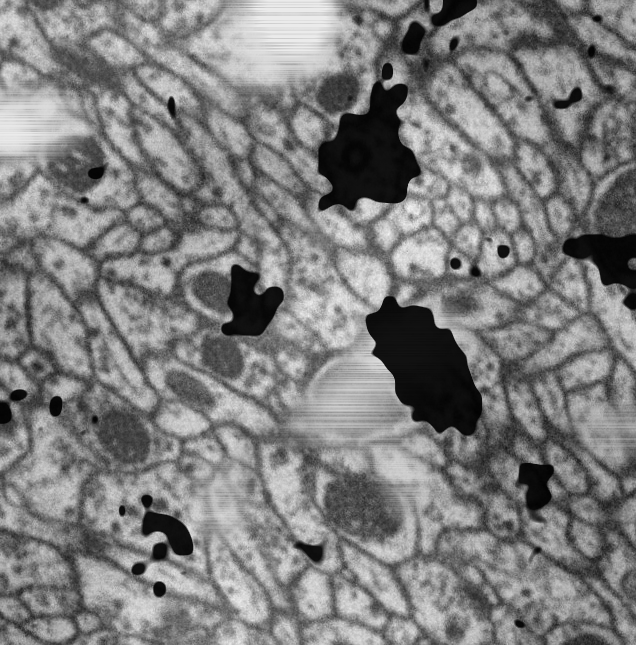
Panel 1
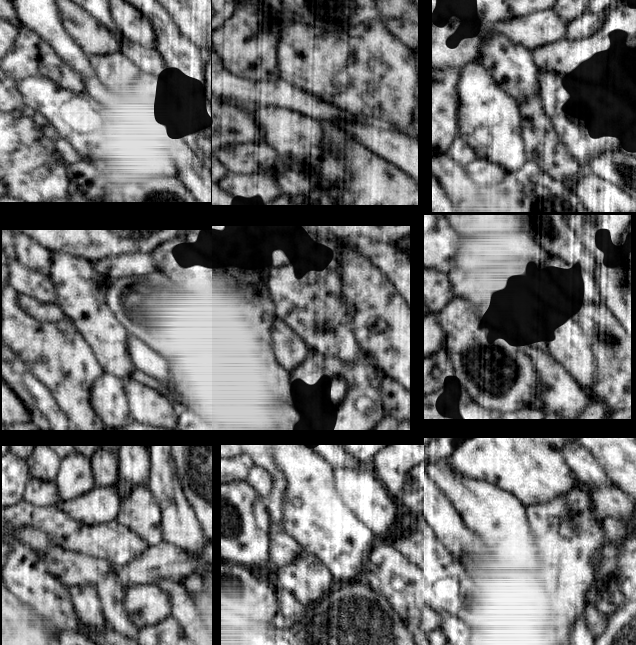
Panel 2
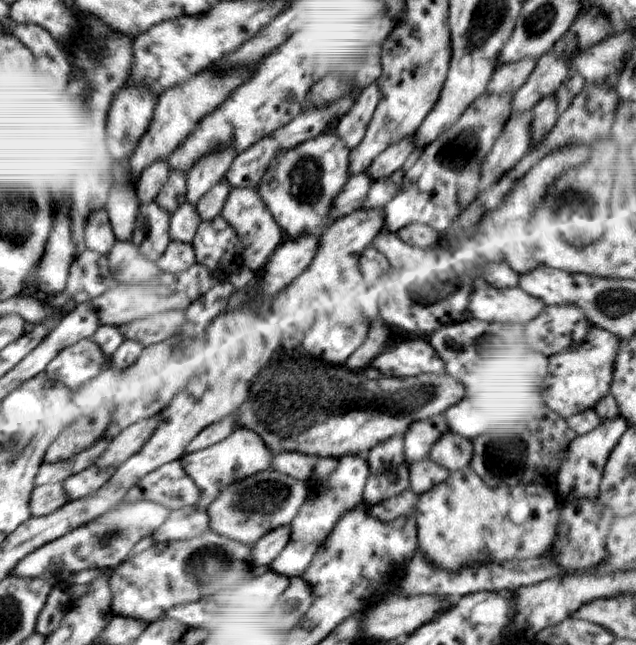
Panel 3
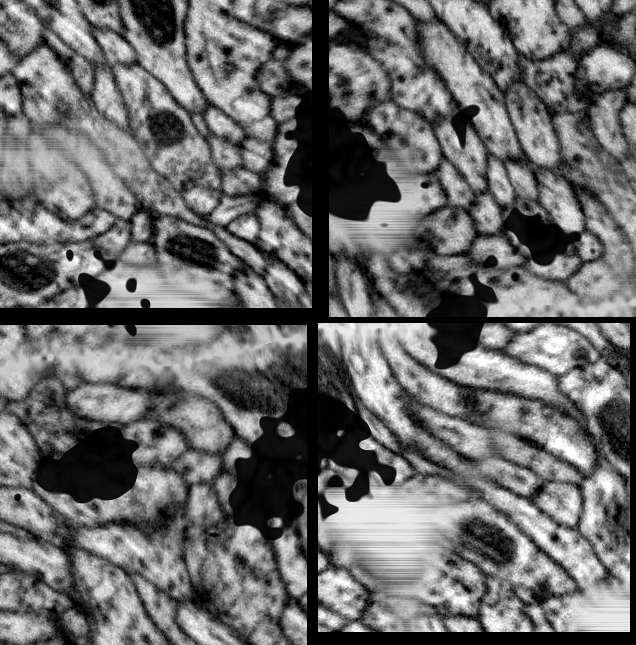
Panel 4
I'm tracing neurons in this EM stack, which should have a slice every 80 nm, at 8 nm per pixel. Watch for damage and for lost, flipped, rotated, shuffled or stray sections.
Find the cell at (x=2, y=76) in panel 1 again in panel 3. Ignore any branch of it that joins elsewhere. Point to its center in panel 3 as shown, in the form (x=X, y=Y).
(x=630, y=122)

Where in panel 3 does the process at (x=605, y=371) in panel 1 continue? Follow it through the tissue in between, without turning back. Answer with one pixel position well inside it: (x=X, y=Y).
(x=77, y=364)

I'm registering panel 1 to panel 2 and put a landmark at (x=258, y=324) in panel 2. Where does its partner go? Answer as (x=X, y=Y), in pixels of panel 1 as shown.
(x=273, y=98)

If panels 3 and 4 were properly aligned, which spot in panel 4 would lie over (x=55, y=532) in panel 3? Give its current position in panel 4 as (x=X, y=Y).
(x=551, y=547)

